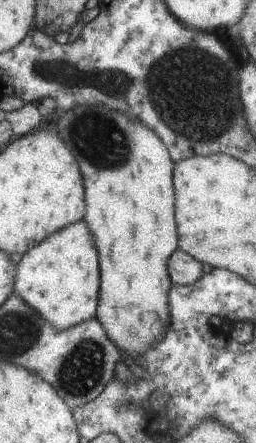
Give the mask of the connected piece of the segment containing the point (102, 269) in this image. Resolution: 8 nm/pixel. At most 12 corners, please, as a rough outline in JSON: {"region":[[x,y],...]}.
{"region":[[106,105],[58,112],[128,355],[168,325],[178,248],[162,139]]}

